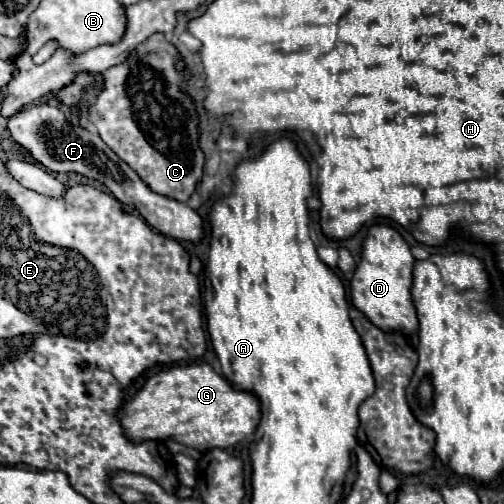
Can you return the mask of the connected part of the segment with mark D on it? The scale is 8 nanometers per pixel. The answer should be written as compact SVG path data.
M373 224L363 240L361 262L351 278L351 302L381 330L401 330L405 334L417 332L417 314L411 298L415 258L403 236L385 224Z

